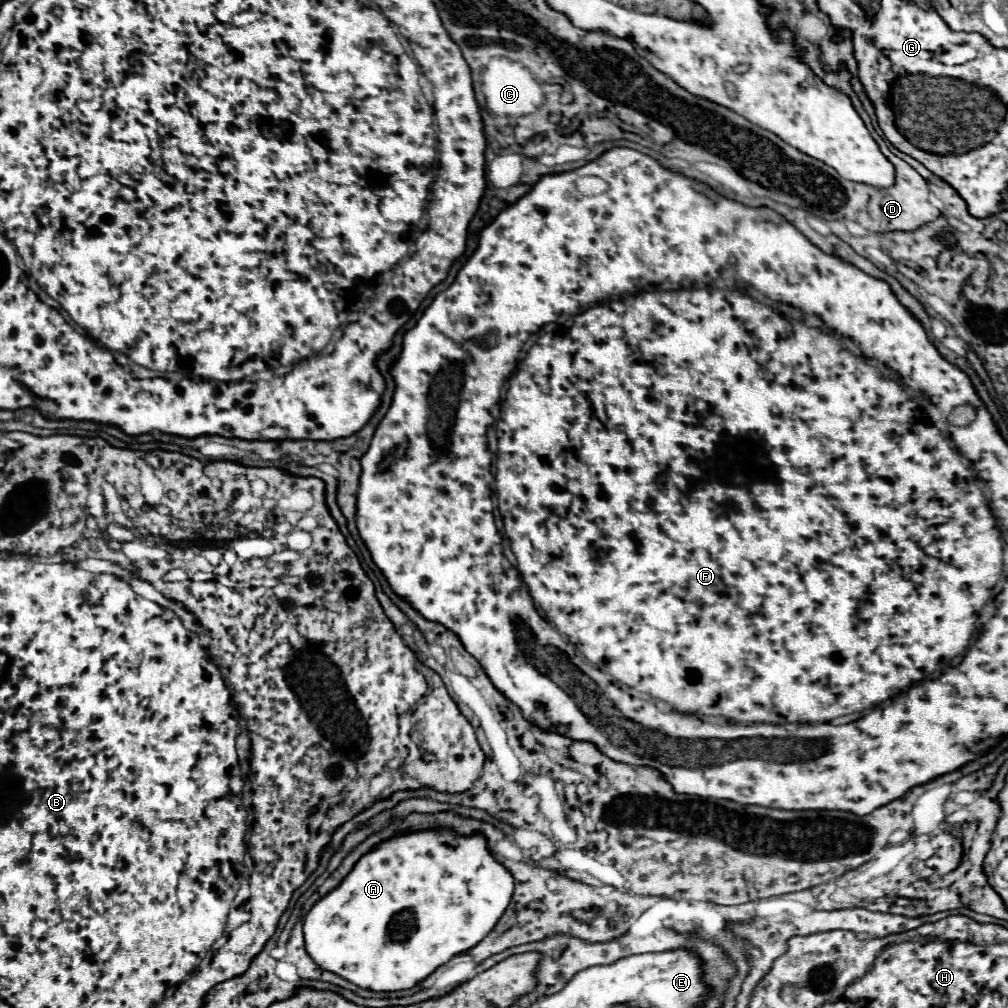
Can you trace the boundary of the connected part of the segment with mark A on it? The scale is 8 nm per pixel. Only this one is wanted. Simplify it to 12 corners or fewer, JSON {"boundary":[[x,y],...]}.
{"boundary":[[408,831],[304,917],[362,989],[478,945],[514,877],[480,833]]}

